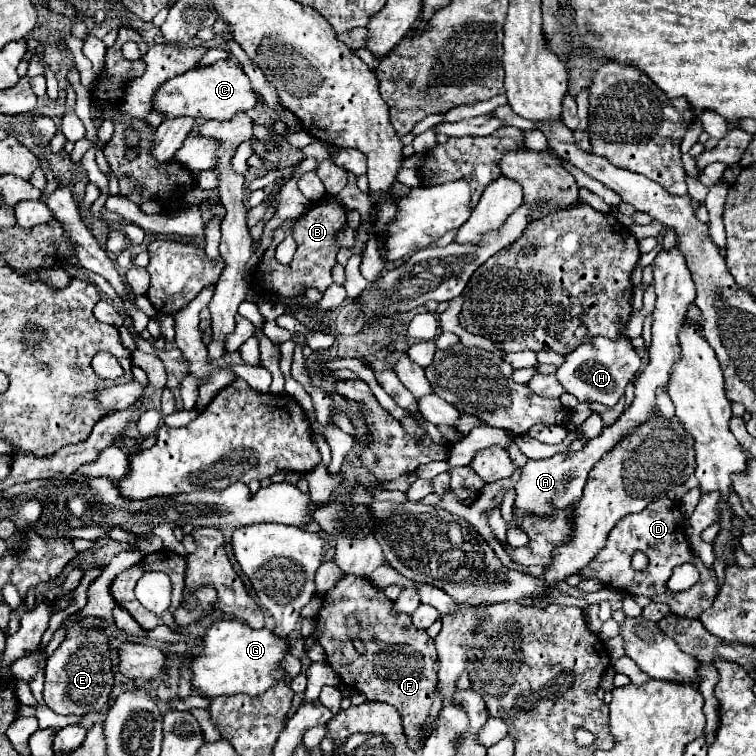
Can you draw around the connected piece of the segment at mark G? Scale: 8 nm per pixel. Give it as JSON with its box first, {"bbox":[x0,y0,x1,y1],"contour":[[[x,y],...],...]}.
{"bbox":[192,619,288,697],"contour":[[[238,619],[230,621],[216,621],[204,633],[206,649],[202,655],[192,659],[192,689],[206,697],[220,697],[220,695],[260,695],[266,689],[274,687],[286,679],[286,671],[282,667],[282,659],[288,653],[288,637],[278,637],[274,631],[252,629]]]}

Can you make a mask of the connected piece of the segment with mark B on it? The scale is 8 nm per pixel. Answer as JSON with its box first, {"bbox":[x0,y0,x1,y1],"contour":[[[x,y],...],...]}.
{"bbox":[252,195,346,299],"contour":[[[324,195],[324,199],[310,203],[308,211],[302,213],[294,225],[292,225],[292,237],[298,243],[296,255],[290,265],[280,265],[274,259],[276,245],[286,237],[284,229],[276,229],[272,237],[272,245],[262,251],[258,265],[252,273],[252,289],[260,297],[272,297],[272,299],[286,299],[286,297],[298,297],[304,295],[306,289],[314,287],[320,293],[324,293],[332,285],[332,265],[336,263],[336,253],[340,249],[338,243],[338,231],[346,225],[346,209],[334,195]]]}

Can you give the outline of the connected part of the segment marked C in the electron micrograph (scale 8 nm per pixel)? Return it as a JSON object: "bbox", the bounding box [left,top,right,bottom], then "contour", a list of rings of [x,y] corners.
{"bbox":[154,59,260,121],"contour":[[[232,59],[216,61],[214,65],[208,67],[196,67],[190,69],[170,81],[166,81],[156,97],[154,97],[154,109],[164,113],[166,119],[170,117],[180,117],[180,115],[190,115],[190,117],[204,117],[204,119],[218,119],[218,121],[228,121],[240,111],[250,111],[260,103],[260,97],[256,95],[248,75],[242,71],[238,63]]]}

